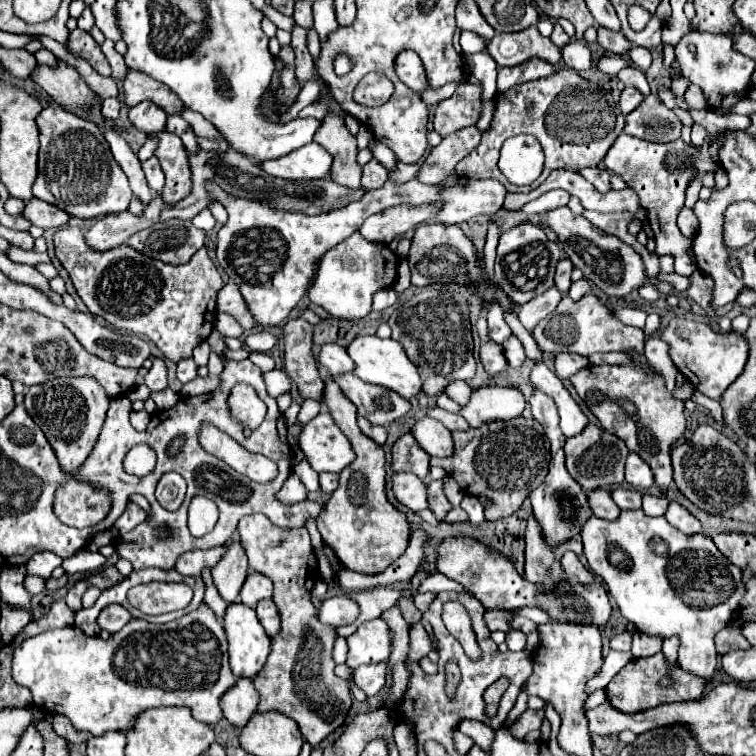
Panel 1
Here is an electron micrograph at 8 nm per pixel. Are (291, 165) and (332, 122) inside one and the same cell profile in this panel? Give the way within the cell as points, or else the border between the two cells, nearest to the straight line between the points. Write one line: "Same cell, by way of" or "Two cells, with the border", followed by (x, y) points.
Two cells, with the border (312, 142), (322, 145), (331, 154), (331, 157), (333, 157), (330, 178)

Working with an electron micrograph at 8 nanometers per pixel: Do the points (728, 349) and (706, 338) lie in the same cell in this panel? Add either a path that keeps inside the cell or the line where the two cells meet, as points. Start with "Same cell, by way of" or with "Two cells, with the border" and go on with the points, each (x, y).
Same cell, by way of (708, 349)

